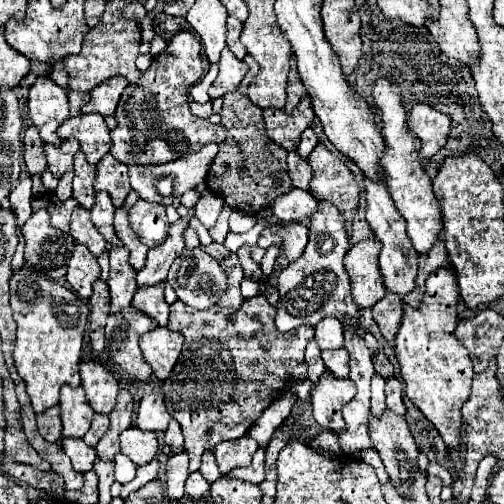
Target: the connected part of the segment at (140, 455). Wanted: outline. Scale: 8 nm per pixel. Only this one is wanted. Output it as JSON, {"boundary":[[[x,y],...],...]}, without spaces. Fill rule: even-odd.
{"boundary":[[[128,428],[120,434],[122,452],[136,464],[144,466],[152,462],[158,454],[158,436],[156,432],[144,432],[140,428]]]}

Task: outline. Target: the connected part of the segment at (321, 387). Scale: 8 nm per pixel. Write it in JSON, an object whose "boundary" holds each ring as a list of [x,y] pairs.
{"boundary":[[[324,372],[310,394],[314,420],[326,430],[342,430],[342,406],[348,404],[354,394],[356,386],[350,378],[336,378],[332,372]]]}

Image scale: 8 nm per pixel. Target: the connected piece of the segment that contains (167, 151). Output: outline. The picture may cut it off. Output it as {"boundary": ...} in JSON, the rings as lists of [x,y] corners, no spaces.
{"boundary":[[[178,32],[160,54],[162,64],[154,62],[142,72],[142,84],[130,84],[116,108],[118,126],[110,132],[110,154],[122,164],[166,164],[198,150],[208,142],[222,144],[226,130],[190,112],[190,88],[204,76],[200,42],[190,32]]]}

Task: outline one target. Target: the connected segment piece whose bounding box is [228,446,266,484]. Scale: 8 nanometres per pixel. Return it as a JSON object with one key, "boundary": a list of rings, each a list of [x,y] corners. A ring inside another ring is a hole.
{"boundary":[[[258,446],[258,450],[254,452],[252,464],[248,468],[232,470],[228,476],[230,478],[240,478],[240,480],[246,480],[246,482],[252,482],[252,484],[260,484],[264,480],[264,452],[266,452],[266,448]]]}

